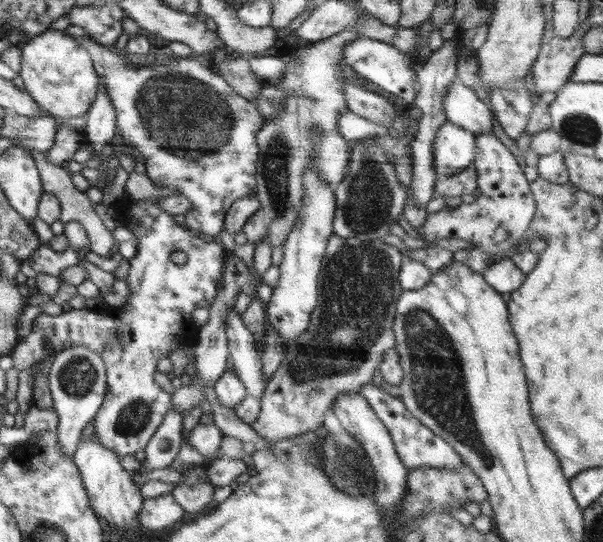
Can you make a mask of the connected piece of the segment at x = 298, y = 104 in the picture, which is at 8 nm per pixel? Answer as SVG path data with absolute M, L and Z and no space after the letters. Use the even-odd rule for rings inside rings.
M344 30L334 37L290 51L292 60L288 62L288 70L276 82L276 86L289 92L284 113L266 120L262 129L256 133L256 198L260 201L260 208L243 226L248 242L255 246L261 240L269 240L272 249L285 244L300 213L304 197L302 173L306 167L320 169L320 177L330 186L340 183L347 172L350 143L338 132L338 115L348 112L341 94L345 78L340 62L344 45L358 38L360 36L357 33ZM293 92L299 94L293 96ZM318 131L320 142L316 144L314 135L318 135Z

